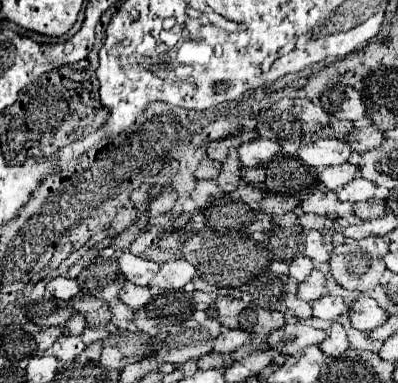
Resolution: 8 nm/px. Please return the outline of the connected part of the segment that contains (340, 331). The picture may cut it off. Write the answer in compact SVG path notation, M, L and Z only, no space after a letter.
M333 323L333 325L331 325L329 335L327 335L327 339L323 341L321 349L323 349L325 355L331 355L331 357L339 357L341 353L345 353L345 351L349 349L349 339L347 339L345 327L343 327L341 323Z

